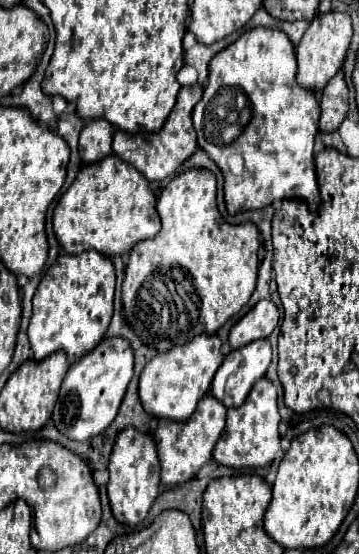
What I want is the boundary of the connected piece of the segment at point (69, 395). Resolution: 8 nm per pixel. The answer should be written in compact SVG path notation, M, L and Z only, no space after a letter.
M103 338L103 342L95 346L95 350L87 352L85 358L79 358L75 364L71 364L53 410L53 422L57 430L77 442L85 442L101 434L115 420L131 376L133 376L131 344L123 338Z

